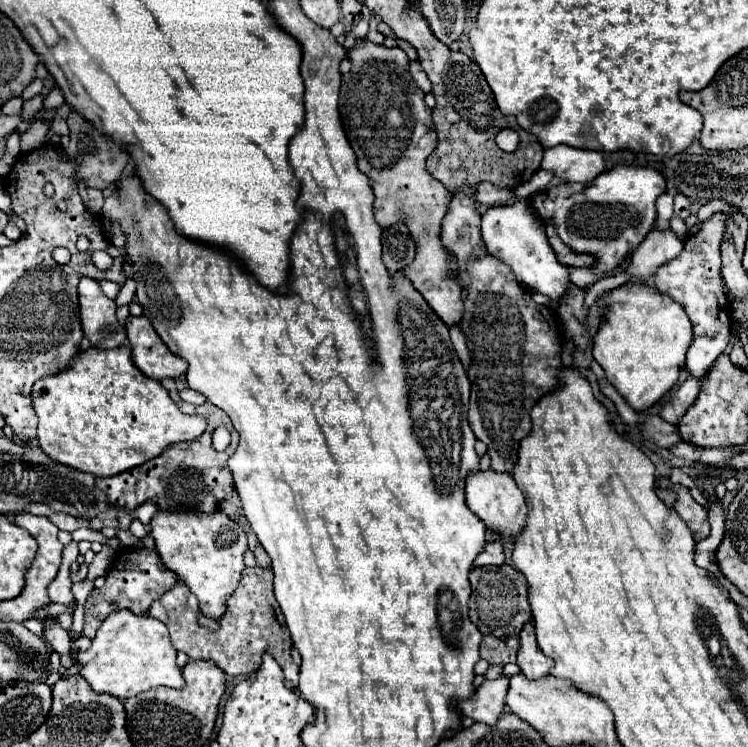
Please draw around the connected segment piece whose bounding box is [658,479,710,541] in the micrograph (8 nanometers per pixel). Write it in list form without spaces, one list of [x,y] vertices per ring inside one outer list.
[[[662,479],[662,481],[658,483],[658,487],[668,487],[668,489],[676,491],[676,505],[674,505],[674,509],[676,509],[676,513],[686,521],[686,525],[694,531],[694,539],[700,541],[700,539],[704,539],[704,537],[708,537],[708,533],[710,533],[710,523],[708,523],[706,509],[700,507],[700,505],[692,499],[690,491],[688,491],[686,487],[682,487],[682,485],[672,485],[668,479]]]

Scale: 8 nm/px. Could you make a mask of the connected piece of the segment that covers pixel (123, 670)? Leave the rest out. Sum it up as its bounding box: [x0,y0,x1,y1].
[78,609,184,701]

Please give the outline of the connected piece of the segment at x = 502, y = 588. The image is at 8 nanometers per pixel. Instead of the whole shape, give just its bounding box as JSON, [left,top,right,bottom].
[468,565,532,637]

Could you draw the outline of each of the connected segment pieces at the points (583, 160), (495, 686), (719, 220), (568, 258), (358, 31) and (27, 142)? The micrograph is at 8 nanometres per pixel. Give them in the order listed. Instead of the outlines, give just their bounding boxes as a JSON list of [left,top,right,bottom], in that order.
[[540,145,606,183],[456,679,510,725],[654,213,732,379],[546,223,594,267],[344,21,368,49],[20,121,48,153]]

